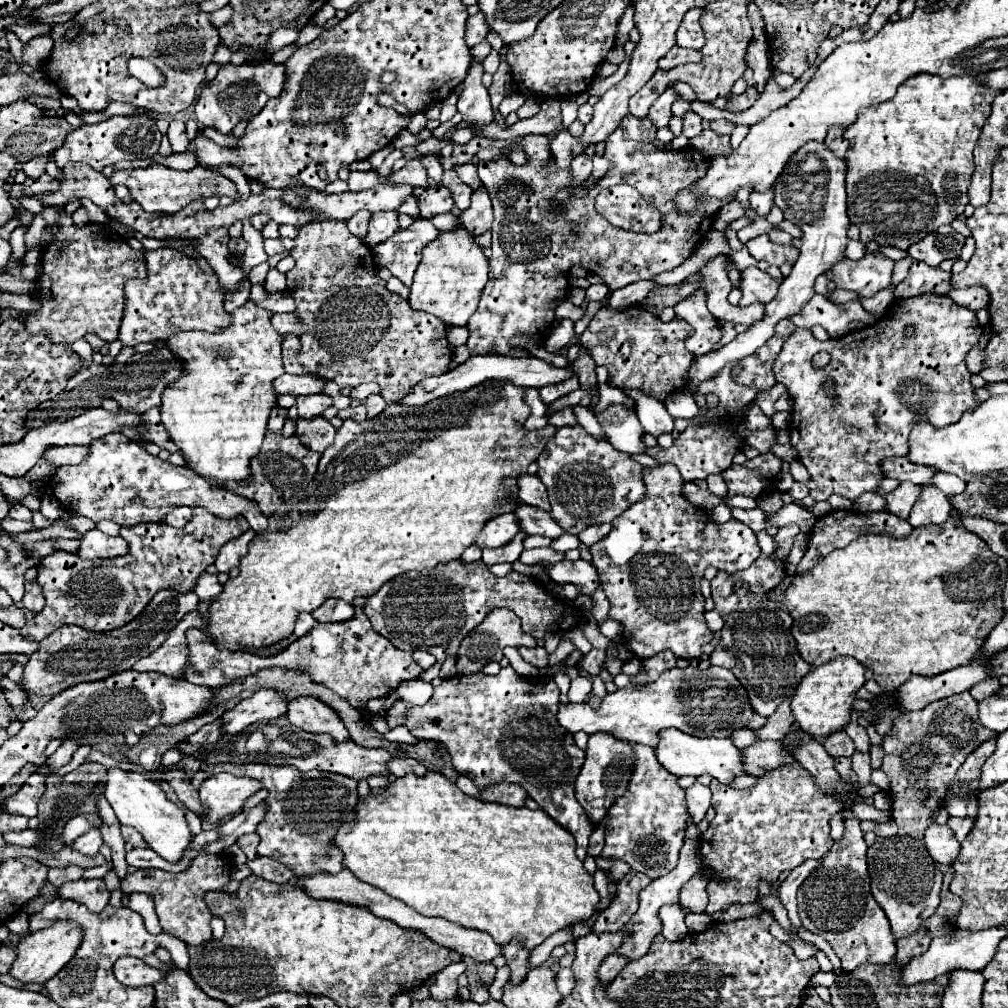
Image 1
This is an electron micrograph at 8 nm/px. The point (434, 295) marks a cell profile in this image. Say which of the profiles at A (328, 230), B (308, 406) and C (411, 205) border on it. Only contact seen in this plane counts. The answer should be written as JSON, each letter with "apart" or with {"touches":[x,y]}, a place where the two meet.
{"A":{"touches":[426,312]},"B":"apart","C":"apart"}

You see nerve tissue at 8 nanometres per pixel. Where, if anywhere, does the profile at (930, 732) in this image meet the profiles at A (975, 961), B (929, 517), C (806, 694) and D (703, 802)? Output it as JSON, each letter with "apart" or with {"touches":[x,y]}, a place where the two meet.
{"A":"apart","B":"apart","C":"apart","D":"apart"}

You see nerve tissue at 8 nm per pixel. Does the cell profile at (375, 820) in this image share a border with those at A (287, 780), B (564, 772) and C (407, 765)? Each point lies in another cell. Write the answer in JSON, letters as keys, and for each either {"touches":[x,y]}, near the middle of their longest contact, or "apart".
{"A":{"touches":[337,832]},"B":{"touches":[563,828]},"C":{"touches":[410,773]}}

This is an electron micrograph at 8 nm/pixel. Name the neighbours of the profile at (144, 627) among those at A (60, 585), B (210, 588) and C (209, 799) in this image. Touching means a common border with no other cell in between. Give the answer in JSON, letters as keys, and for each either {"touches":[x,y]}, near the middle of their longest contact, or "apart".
{"A":{"touches":[106,630]},"B":{"touches":[196,595]},"C":"apart"}

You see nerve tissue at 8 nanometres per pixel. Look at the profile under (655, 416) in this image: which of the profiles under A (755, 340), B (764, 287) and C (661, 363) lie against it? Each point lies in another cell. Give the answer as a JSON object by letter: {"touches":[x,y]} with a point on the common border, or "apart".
{"A":"apart","B":"apart","C":{"touches":[645,394]}}

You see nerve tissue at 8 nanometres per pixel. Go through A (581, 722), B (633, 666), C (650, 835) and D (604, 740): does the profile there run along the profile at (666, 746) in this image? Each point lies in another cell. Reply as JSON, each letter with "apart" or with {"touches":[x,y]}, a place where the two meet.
{"A":{"touches":[689,734]},"B":"apart","C":{"touches":[663,765]},"D":"apart"}

